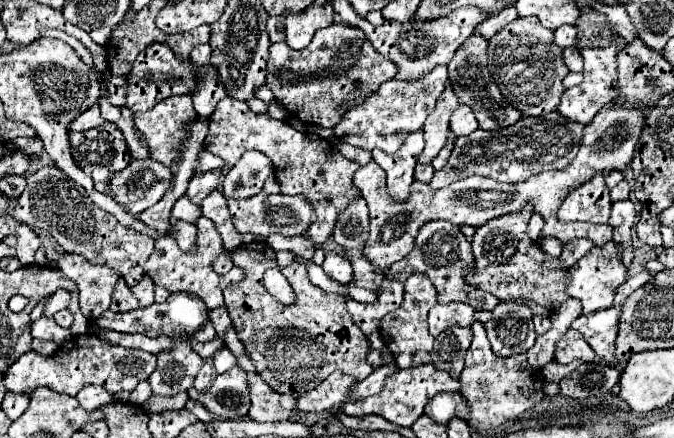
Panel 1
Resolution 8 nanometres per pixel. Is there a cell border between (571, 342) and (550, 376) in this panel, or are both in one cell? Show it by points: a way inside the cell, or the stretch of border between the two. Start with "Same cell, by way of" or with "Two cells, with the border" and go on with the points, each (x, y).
Two cells, with the border (554, 359), (557, 362), (560, 362), (561, 364), (569, 364), (569, 362), (575, 361), (576, 359), (584, 360), (584, 363)

